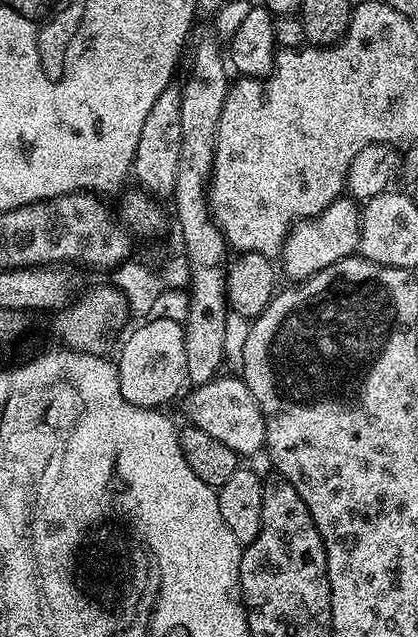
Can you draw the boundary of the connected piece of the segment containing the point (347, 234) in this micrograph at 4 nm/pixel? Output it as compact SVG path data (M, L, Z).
M342 197L335 200L323 213L310 219L299 219L289 229L285 244L280 249L280 258L285 258L283 275L289 281L309 279L315 273L335 265L335 261L350 258L360 245L362 208L352 198Z

